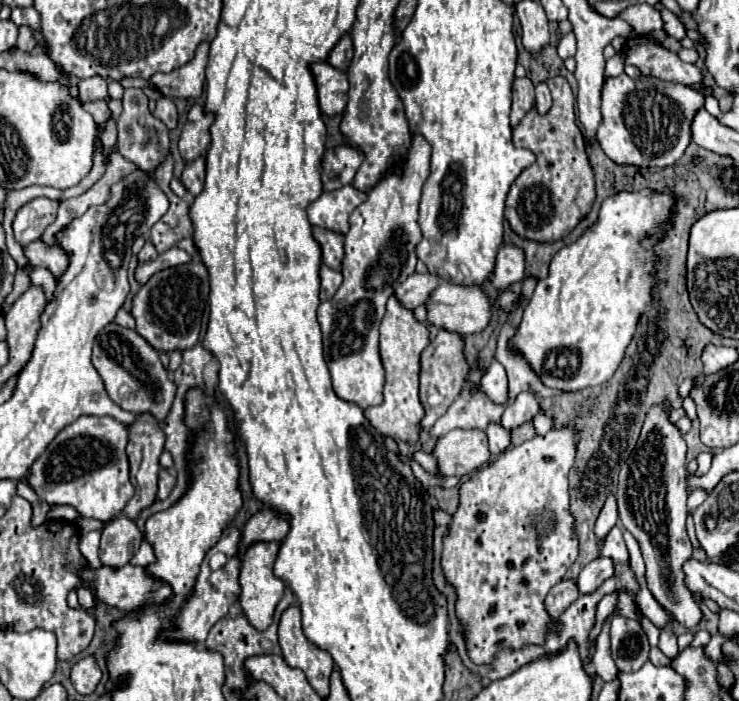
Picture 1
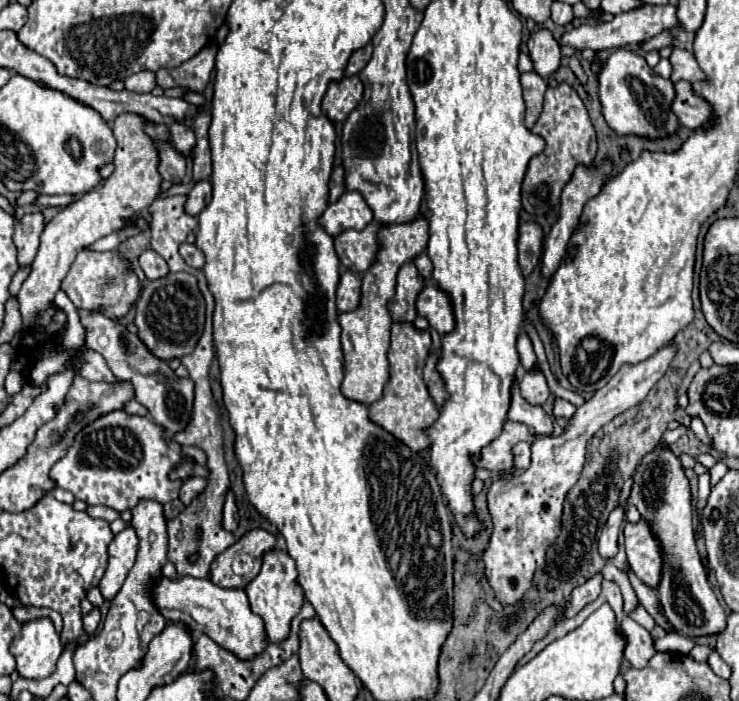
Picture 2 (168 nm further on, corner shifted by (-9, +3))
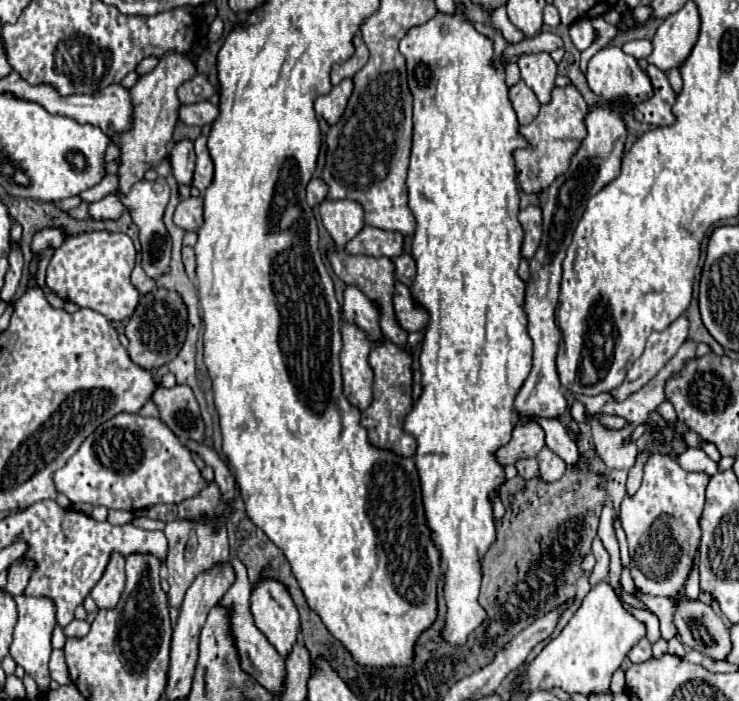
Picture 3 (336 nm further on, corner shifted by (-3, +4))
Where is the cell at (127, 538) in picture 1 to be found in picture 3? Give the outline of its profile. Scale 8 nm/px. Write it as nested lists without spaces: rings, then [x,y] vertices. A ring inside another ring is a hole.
[[[113,554],[103,578],[91,590],[91,598],[99,608],[113,608],[119,602],[119,596],[125,586],[125,558]]]

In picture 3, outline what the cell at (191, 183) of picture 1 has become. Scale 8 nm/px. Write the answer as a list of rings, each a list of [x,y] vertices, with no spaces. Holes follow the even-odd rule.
[[[187,198],[181,200],[175,210],[175,224],[183,230],[199,230],[203,224],[203,198]]]

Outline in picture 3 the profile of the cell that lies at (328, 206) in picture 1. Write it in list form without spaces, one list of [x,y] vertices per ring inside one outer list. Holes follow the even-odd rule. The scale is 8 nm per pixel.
[[[353,200],[321,202],[321,220],[339,248],[343,248],[365,226],[363,208]]]

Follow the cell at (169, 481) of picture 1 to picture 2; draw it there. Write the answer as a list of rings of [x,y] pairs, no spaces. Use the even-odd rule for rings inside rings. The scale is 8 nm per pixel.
[[[189,477],[187,481],[183,481],[183,485],[181,485],[181,489],[179,489],[179,499],[181,499],[181,503],[189,505],[191,499],[203,491],[203,485],[207,485],[207,481],[205,481],[203,477]]]

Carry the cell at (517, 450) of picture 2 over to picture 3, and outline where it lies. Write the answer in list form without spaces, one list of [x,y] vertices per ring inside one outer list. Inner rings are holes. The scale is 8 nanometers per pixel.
[[[529,458],[529,460],[519,460],[517,464],[517,470],[519,470],[519,476],[525,478],[525,480],[533,480],[539,476],[539,464],[535,458]]]

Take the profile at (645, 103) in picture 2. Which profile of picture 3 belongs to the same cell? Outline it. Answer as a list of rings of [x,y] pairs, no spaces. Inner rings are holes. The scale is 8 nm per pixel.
[[[607,46],[603,50],[599,50],[591,60],[589,60],[589,68],[587,68],[587,82],[589,88],[605,102],[613,102],[619,100],[621,96],[627,96],[629,106],[639,104],[641,100],[649,98],[649,92],[653,92],[653,86],[649,84],[649,76],[639,68],[637,60],[633,56],[623,54],[621,48],[615,46]]]

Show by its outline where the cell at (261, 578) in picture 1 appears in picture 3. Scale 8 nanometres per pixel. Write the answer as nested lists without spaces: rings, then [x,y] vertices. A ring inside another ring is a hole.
[[[277,580],[261,582],[251,594],[251,614],[255,626],[275,646],[279,656],[287,658],[301,632],[299,614],[289,592]]]

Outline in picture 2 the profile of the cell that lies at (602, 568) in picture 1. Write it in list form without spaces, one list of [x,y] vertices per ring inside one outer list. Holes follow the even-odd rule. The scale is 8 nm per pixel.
[[[595,573],[589,581],[585,581],[585,583],[579,585],[579,587],[575,587],[573,593],[571,593],[569,599],[567,599],[563,619],[573,617],[573,615],[579,613],[587,603],[595,601],[595,599],[599,597],[599,593],[601,593],[601,583],[603,583],[603,575],[601,575],[601,573]]]

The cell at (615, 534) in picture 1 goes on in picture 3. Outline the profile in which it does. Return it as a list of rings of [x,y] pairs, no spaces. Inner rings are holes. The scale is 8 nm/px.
[[[673,438],[669,450],[653,454],[643,470],[643,484],[633,496],[625,496],[619,518],[627,534],[631,552],[631,576],[635,586],[653,596],[677,598],[691,574],[693,558],[701,540],[701,512],[705,504],[705,486],[709,476],[687,472],[679,466],[677,456],[687,450],[683,438]]]

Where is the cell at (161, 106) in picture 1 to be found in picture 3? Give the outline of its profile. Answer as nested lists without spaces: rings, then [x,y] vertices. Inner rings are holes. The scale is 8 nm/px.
[[[181,140],[177,142],[171,152],[171,166],[173,166],[173,176],[179,184],[191,186],[193,180],[193,170],[195,170],[195,152],[193,152],[193,142]]]

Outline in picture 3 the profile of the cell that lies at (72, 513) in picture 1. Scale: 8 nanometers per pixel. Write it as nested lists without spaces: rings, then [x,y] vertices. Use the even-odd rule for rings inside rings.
[[[109,510],[109,522],[111,524],[117,524],[117,526],[123,526],[123,524],[129,524],[133,522],[135,518],[139,518],[139,514],[133,514],[133,512],[125,512],[125,510]]]

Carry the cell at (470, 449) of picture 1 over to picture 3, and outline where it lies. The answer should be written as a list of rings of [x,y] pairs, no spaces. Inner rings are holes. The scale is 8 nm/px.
[[[537,422],[525,424],[525,428],[515,426],[511,442],[505,448],[501,448],[501,452],[497,452],[497,458],[501,460],[503,466],[515,464],[517,460],[523,458],[535,458],[543,446],[545,446],[545,432]]]

